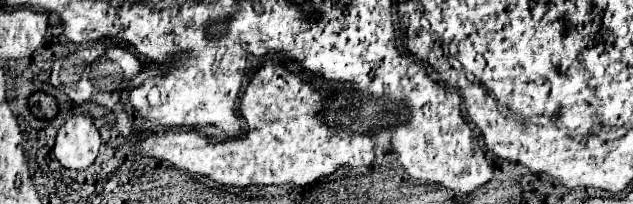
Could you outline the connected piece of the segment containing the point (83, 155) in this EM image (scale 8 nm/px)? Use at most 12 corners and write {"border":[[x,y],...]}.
{"border":[[88,113],[72,115],[56,135],[66,169],[86,169],[100,149]]}

